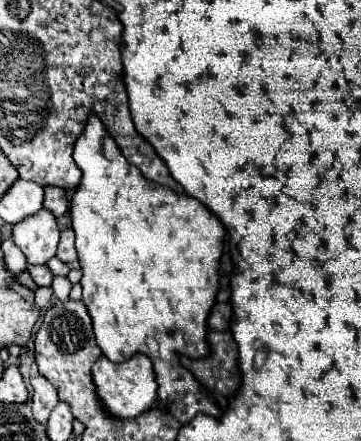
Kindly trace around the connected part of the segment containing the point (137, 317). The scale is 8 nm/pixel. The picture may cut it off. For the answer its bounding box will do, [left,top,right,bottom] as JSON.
[69,112,225,424]

